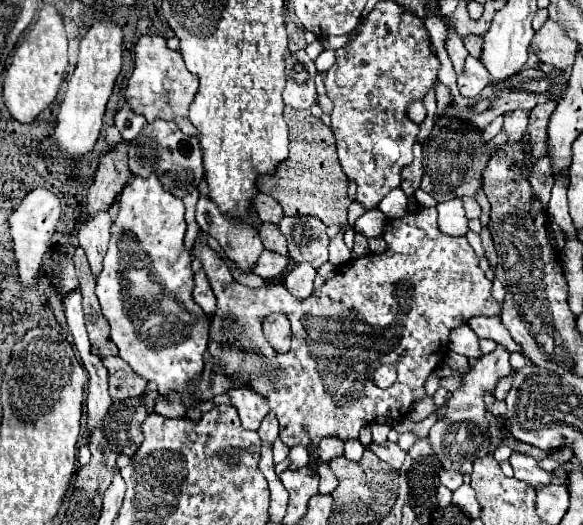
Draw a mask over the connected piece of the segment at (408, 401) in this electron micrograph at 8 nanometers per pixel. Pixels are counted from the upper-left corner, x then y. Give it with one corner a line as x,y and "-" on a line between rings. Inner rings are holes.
418,208
416,212
408,212
404,214
402,218
396,218
396,220
388,220
386,224
386,232
384,232
384,240
386,240
386,246
388,250
382,252
382,254
374,254
374,256
362,256
362,258
356,258
356,260
350,260
346,264
342,264
336,272
336,276
332,280
326,280
320,288
316,288
312,292
312,296
308,298
296,298
294,294
290,294
290,290
286,286
282,286
282,282
270,282
262,288
248,288
240,282
236,282
228,270
228,266
222,262
222,258
206,244
206,238
198,238
196,244
194,244
194,256
198,256
202,260
202,268
210,280
210,286
216,294
216,300
218,300
218,308
216,308
216,314
210,318
210,340
208,340
208,354
218,360
224,368
226,368
226,374
232,374
232,378
242,378
246,382
246,386
264,396
266,398
266,404
270,408
270,412
278,418
280,422
280,440
292,448
292,446
304,446
308,448
308,452
318,452
318,444
322,442
322,438
340,438
342,442
348,442
350,438
358,438
360,436
360,430
366,426
366,424
372,424
376,418
390,418
394,422
400,422
410,410
412,406
424,398
424,380
444,362
444,356
446,356
446,350
448,350
448,340
450,340
450,332
456,328
456,326
462,326
466,324
470,318
474,316
498,316
500,314
500,304
490,296
490,290
492,290
492,282
484,276
484,272
480,270
478,266
478,256
476,252
472,250
472,246
468,244
468,240
464,236
450,236
450,234
444,234
440,228
438,228
438,212
436,208
-
272,312
282,312
282,314
290,314
290,322
292,322
292,344
294,348
290,348
290,352
286,354
280,354
276,352
270,342
264,338
264,330
262,330
262,320
266,314
272,314
-
380,364
392,364
396,366
398,370
398,380
390,386
390,388
378,388
374,384
374,372

